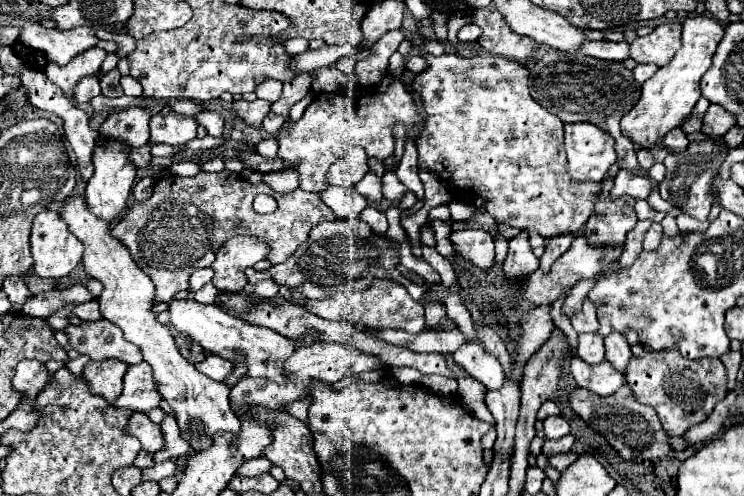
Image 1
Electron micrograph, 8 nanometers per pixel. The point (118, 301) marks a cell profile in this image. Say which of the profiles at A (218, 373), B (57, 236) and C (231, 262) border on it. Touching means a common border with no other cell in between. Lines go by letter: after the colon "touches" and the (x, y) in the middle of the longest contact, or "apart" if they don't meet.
A: touches (207, 375)
B: touches (73, 234)
C: apart

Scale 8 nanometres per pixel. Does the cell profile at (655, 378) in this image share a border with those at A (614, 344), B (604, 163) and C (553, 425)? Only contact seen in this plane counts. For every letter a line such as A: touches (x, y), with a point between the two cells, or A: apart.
A: touches (627, 365)
B: apart
C: apart

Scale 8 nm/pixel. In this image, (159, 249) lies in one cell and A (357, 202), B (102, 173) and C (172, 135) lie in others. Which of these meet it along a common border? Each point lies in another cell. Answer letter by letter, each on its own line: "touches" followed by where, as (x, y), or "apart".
A: touches (328, 206)
B: touches (122, 214)
C: apart

